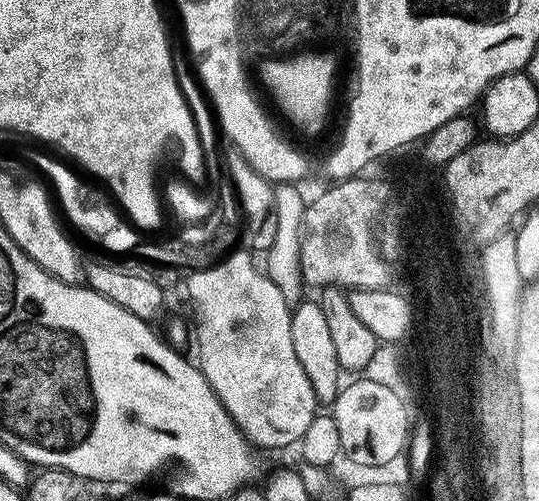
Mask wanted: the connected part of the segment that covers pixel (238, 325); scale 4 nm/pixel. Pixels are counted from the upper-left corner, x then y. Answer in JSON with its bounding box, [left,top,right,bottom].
[186,252,320,451]

